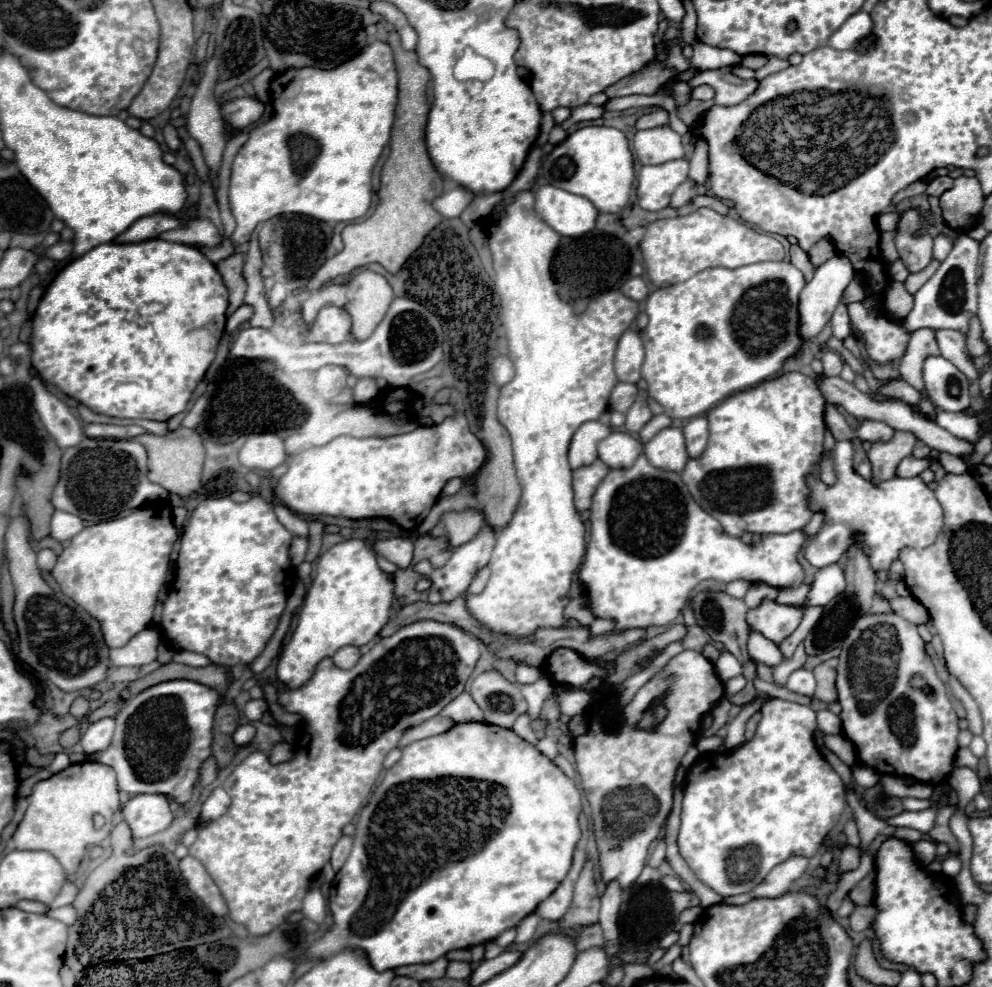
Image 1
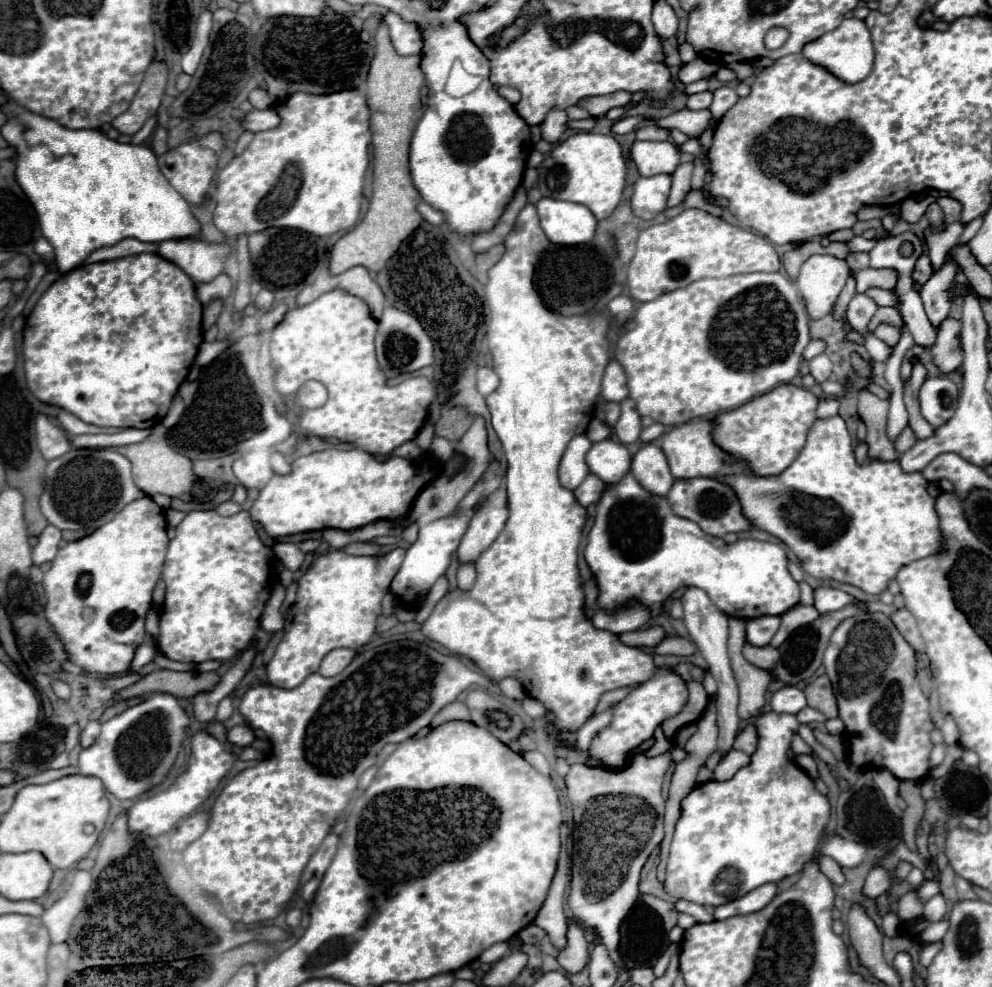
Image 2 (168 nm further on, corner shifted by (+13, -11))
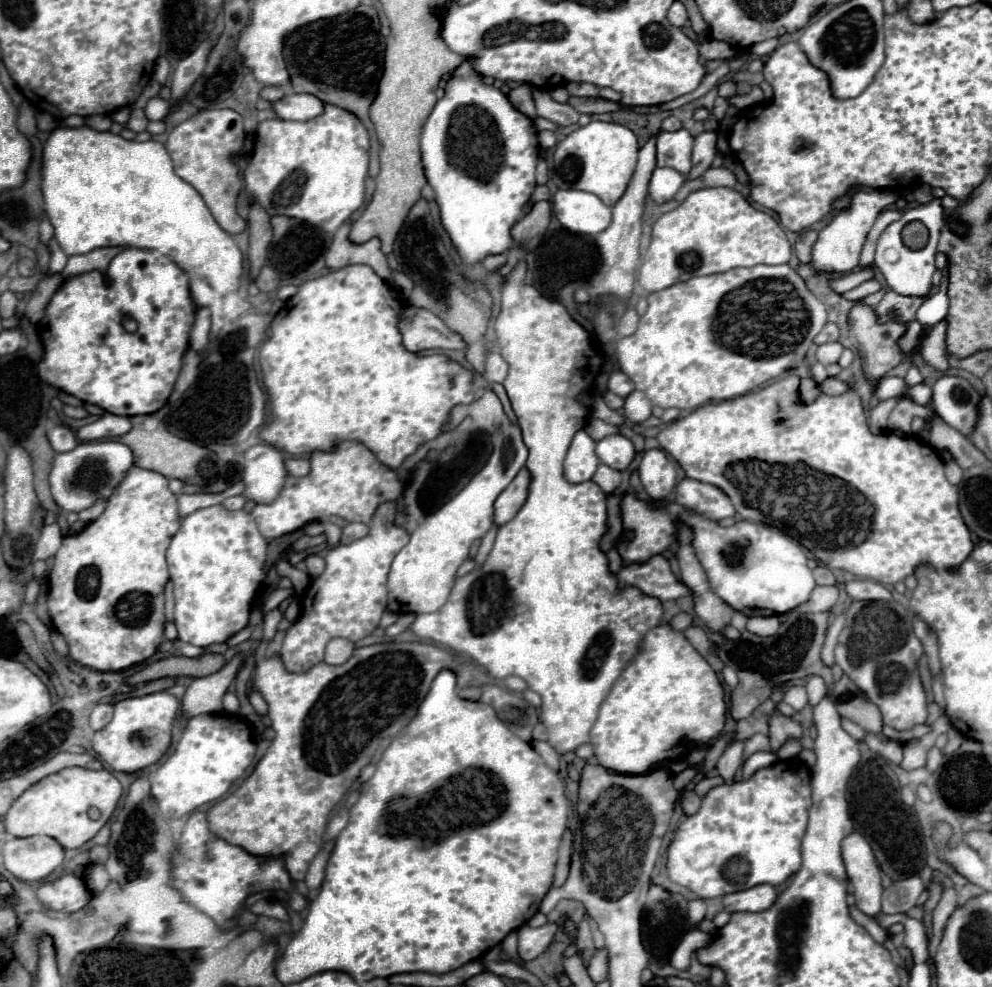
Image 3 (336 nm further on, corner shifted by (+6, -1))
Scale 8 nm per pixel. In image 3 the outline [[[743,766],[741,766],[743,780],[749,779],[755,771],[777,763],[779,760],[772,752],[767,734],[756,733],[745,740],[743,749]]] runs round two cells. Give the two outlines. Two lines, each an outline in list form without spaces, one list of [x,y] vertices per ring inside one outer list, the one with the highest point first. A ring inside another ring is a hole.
[[[756,733],[751,735],[748,740],[745,740],[745,746],[743,749],[744,759],[749,757],[751,753],[757,753],[758,751],[772,752],[767,734]]]
[[[758,751],[751,753],[749,757],[743,760],[743,766],[741,766],[743,780],[749,779],[758,769],[777,763],[778,760],[775,752]]]

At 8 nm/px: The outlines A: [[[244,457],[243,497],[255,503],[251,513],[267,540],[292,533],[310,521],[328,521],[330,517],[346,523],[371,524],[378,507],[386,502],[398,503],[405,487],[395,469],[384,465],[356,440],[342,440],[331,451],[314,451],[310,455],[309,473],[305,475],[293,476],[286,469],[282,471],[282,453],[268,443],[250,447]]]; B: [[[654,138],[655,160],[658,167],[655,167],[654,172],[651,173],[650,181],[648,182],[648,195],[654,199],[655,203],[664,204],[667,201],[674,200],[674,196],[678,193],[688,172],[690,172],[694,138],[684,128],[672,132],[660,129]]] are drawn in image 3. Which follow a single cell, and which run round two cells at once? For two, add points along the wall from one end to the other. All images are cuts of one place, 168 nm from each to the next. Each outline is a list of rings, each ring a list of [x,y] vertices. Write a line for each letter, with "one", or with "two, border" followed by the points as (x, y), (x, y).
A: two, border (288, 475), (282, 482), (277, 496), (272, 501), (267, 503), (257, 502), (255, 504)
B: two, border (658, 167), (669, 166), (675, 168), (685, 177)

